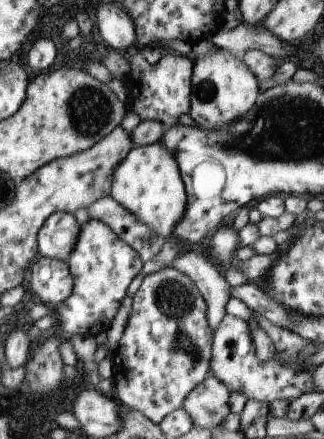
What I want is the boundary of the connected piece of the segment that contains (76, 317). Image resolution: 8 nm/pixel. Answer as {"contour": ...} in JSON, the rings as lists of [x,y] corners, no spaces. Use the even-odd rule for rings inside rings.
{"contour":[[[89,218],[81,226],[79,240],[67,261],[73,279],[71,294],[52,308],[58,319],[55,325],[60,329],[57,335],[70,340],[75,335],[96,337],[107,331],[126,296],[128,286],[139,274],[143,264],[137,253],[120,241],[104,222]]]}

